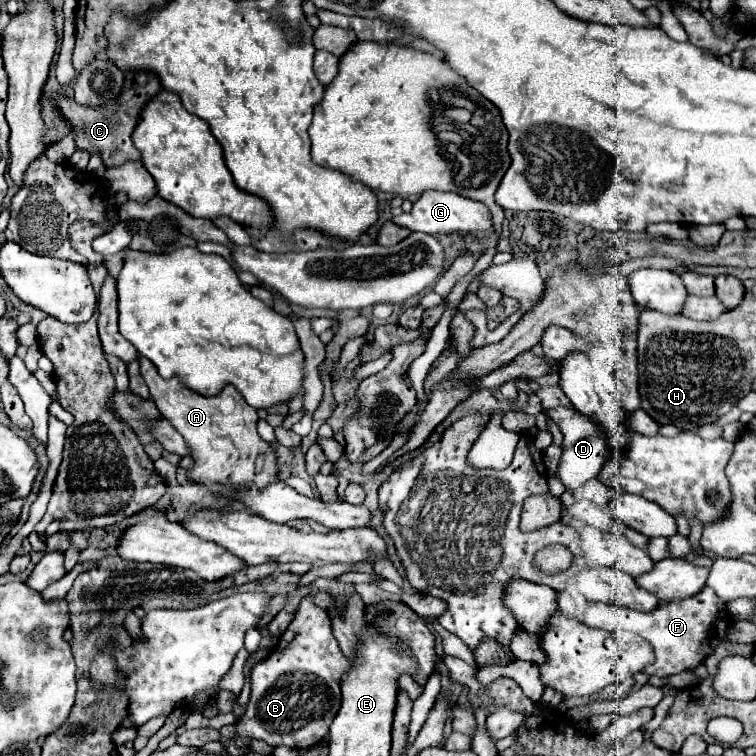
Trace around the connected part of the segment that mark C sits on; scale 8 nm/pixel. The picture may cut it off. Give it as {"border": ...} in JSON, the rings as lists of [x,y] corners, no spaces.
{"border":[[[127,72],[123,94],[113,104],[107,104],[101,108],[91,108],[91,106],[81,106],[67,96],[55,96],[55,102],[61,108],[67,122],[73,124],[73,128],[77,132],[77,138],[75,138],[77,148],[87,150],[89,154],[101,154],[105,166],[121,166],[129,160],[141,160],[141,152],[133,146],[131,134],[137,126],[137,118],[139,118],[141,110],[159,92],[161,92],[161,84],[153,74],[149,74],[149,72]]]}

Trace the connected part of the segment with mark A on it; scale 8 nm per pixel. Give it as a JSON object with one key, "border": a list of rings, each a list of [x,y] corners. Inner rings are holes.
{"border":[[[139,356],[141,376],[149,386],[151,398],[177,432],[185,438],[187,446],[193,450],[195,464],[189,470],[189,478],[203,484],[223,484],[223,488],[255,484],[259,488],[277,482],[277,464],[271,446],[257,434],[257,410],[251,408],[241,394],[229,384],[215,396],[203,396],[189,390],[177,376],[165,380],[159,376],[157,368],[143,356]]]}

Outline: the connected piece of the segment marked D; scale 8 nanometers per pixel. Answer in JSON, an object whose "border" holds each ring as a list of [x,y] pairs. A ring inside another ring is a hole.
{"border":[[[555,406],[551,410],[547,410],[547,414],[551,416],[551,420],[559,426],[561,434],[563,434],[563,456],[559,460],[559,468],[557,468],[557,476],[561,478],[561,482],[571,488],[577,490],[581,488],[587,480],[595,478],[609,454],[609,444],[607,444],[607,436],[603,436],[599,424],[595,424],[593,420],[589,420],[589,416],[583,416],[581,412],[575,412],[575,408],[567,408],[567,406]]]}

